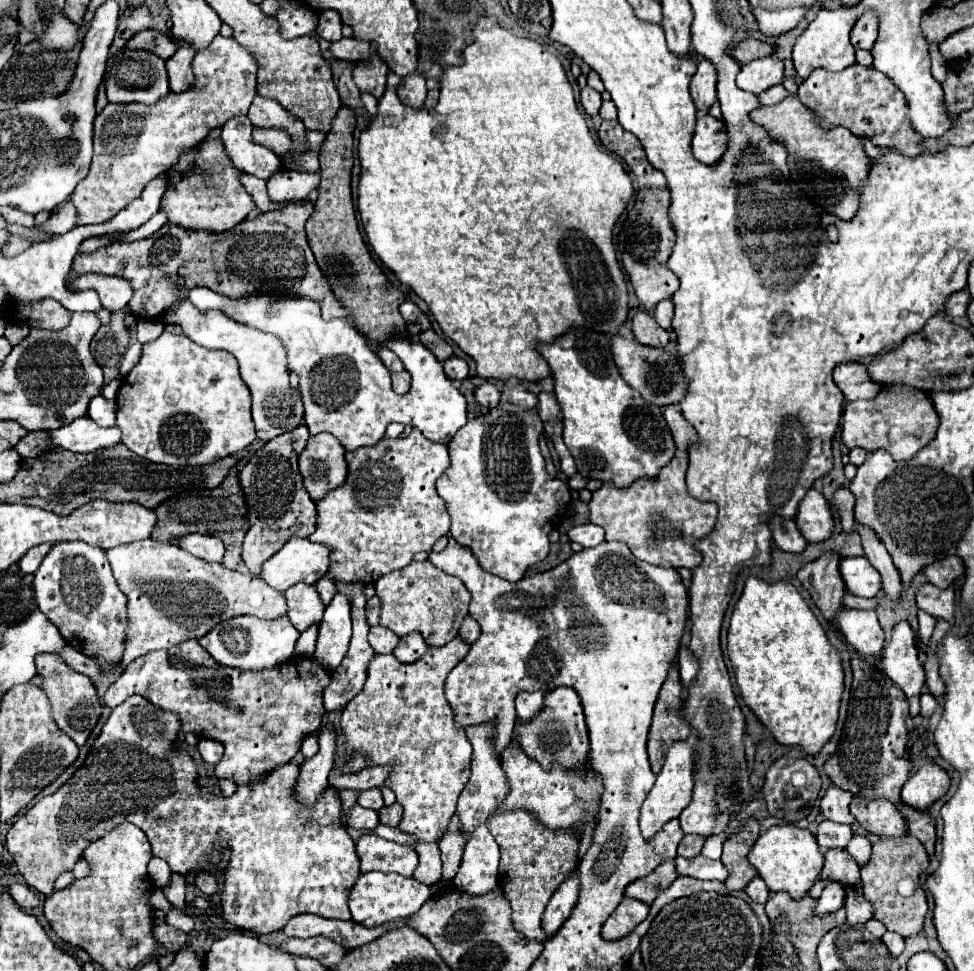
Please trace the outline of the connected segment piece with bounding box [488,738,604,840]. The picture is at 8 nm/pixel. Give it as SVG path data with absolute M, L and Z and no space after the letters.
M512 738L512 742L502 750L500 754L500 762L502 762L502 770L508 778L508 794L504 798L504 802L500 802L500 806L488 816L494 818L496 814L502 812L514 812L514 810L526 810L532 812L532 816L544 824L550 830L574 830L576 840L582 840L584 836L584 828L588 824L588 814L598 820L600 816L600 794L604 790L602 778L600 774L594 772L594 768L590 766L590 760L572 766L572 768L564 768L558 766L558 762L552 762L550 770L544 770L540 766L540 762L536 762L534 758L530 758L518 744L516 738Z

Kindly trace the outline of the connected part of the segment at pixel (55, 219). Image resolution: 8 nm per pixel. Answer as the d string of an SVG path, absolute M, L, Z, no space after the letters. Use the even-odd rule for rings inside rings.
M72 200L64 202L64 208L60 206L44 224L42 228L52 232L52 234L66 234L68 230L76 228L78 226L78 214L76 214L76 208L72 204Z

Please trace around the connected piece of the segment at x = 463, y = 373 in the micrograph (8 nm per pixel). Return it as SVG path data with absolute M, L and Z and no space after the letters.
M452 356L444 362L444 372L450 380L464 380L468 376L468 364L462 358Z

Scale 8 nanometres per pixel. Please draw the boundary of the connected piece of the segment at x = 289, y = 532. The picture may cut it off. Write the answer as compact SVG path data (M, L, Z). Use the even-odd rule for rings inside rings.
M304 424L296 426L296 430L290 430L288 434L280 434L280 438L272 438L264 448L254 452L238 474L250 522L242 544L242 560L256 576L260 575L262 564L276 554L276 548L292 536L310 536L316 528L316 504L304 490L302 476L298 472L298 454L306 448L308 438L310 432Z

